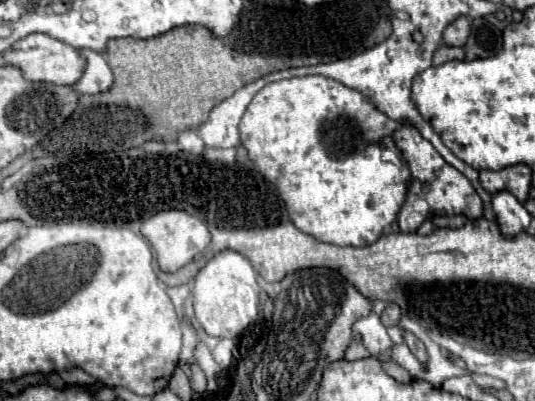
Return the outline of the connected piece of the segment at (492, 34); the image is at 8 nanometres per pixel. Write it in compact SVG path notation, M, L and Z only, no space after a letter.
M473 19L471 35L465 45L467 59L493 57L501 49L501 31L485 19Z

